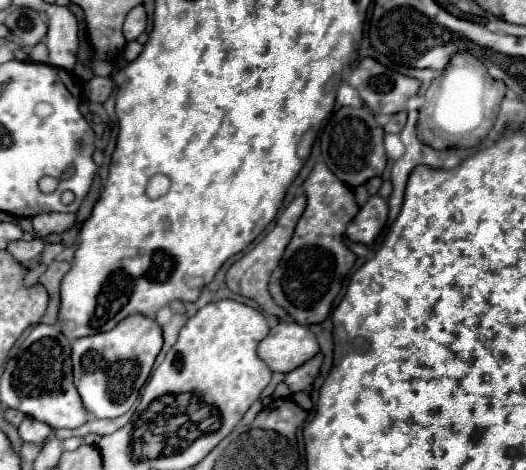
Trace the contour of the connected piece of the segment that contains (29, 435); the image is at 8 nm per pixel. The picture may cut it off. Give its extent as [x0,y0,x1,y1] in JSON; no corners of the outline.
[20,417,52,443]

